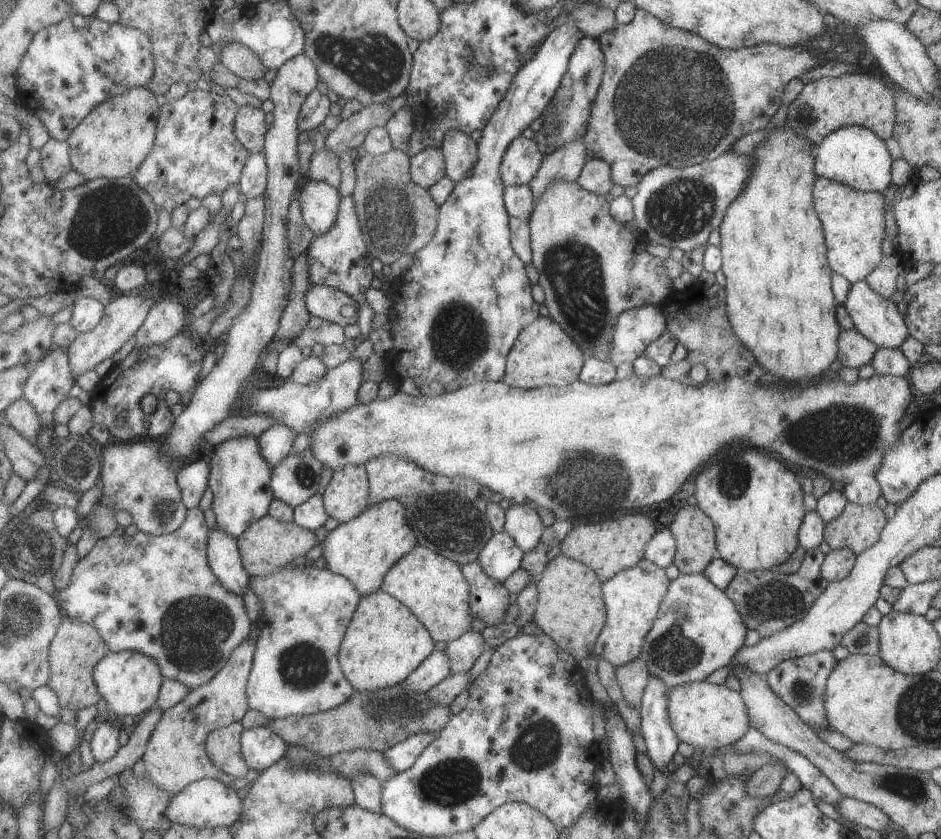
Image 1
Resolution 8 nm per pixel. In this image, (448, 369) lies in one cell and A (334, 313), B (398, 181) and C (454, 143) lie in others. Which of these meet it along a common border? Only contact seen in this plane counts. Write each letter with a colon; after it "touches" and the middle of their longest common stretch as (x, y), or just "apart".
A: apart
B: touches (433, 232)
C: touches (471, 164)

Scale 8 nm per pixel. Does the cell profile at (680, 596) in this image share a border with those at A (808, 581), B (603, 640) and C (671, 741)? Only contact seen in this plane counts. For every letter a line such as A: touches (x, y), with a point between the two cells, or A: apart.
A: touches (735, 609)
B: touches (653, 619)
C: touches (659, 680)

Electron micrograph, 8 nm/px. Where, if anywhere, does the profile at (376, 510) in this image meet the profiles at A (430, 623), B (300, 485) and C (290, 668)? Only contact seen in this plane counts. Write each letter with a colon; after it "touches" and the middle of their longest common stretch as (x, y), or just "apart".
A: touches (393, 564)
B: apart
C: touches (345, 578)

